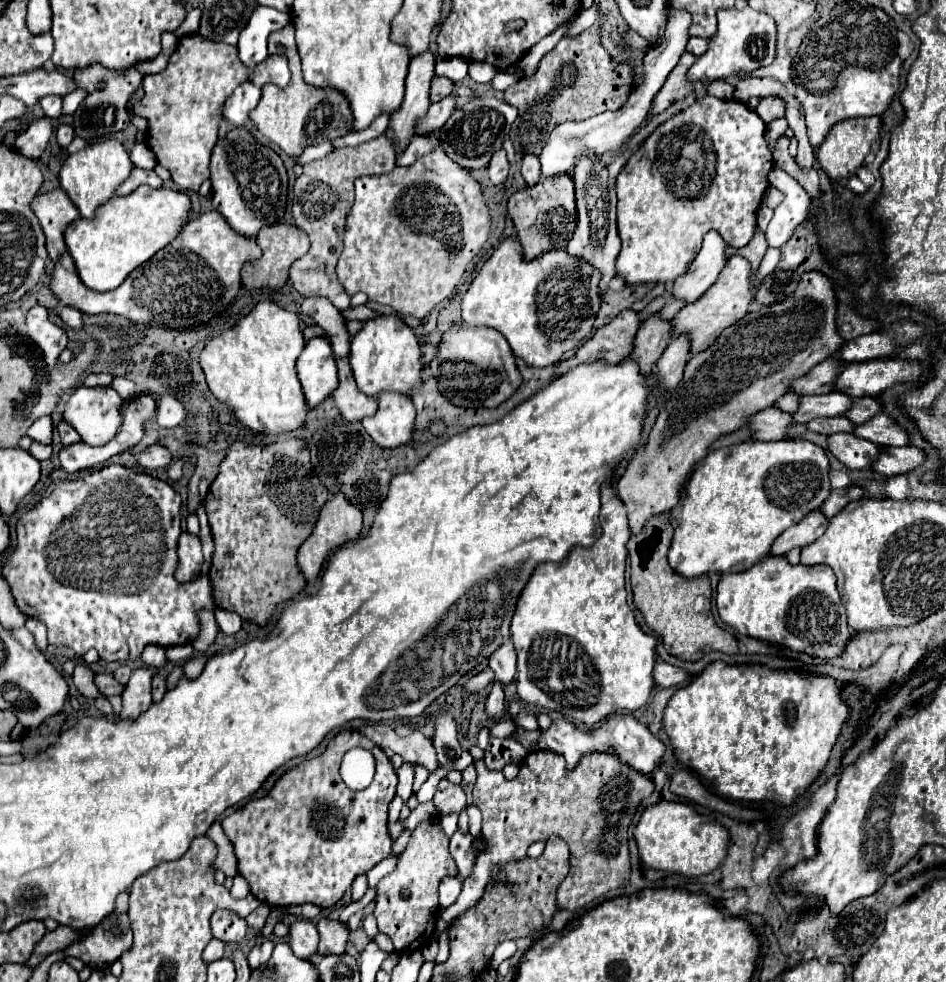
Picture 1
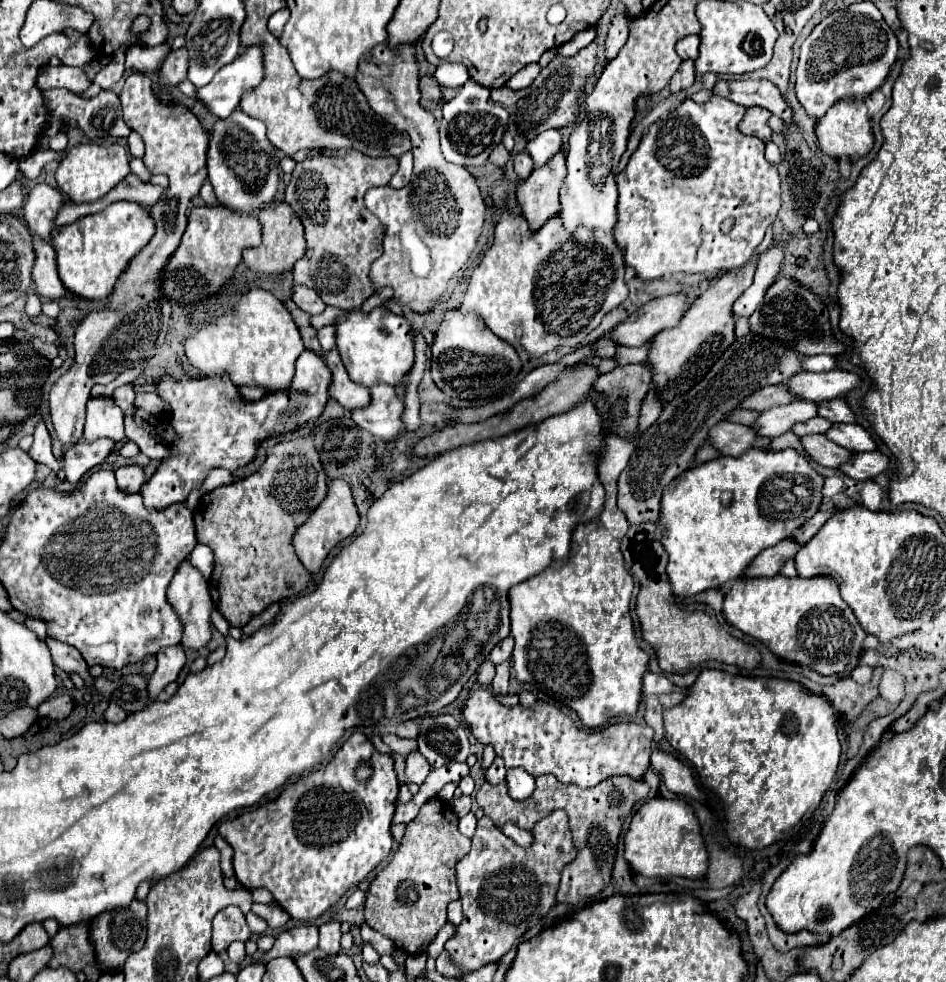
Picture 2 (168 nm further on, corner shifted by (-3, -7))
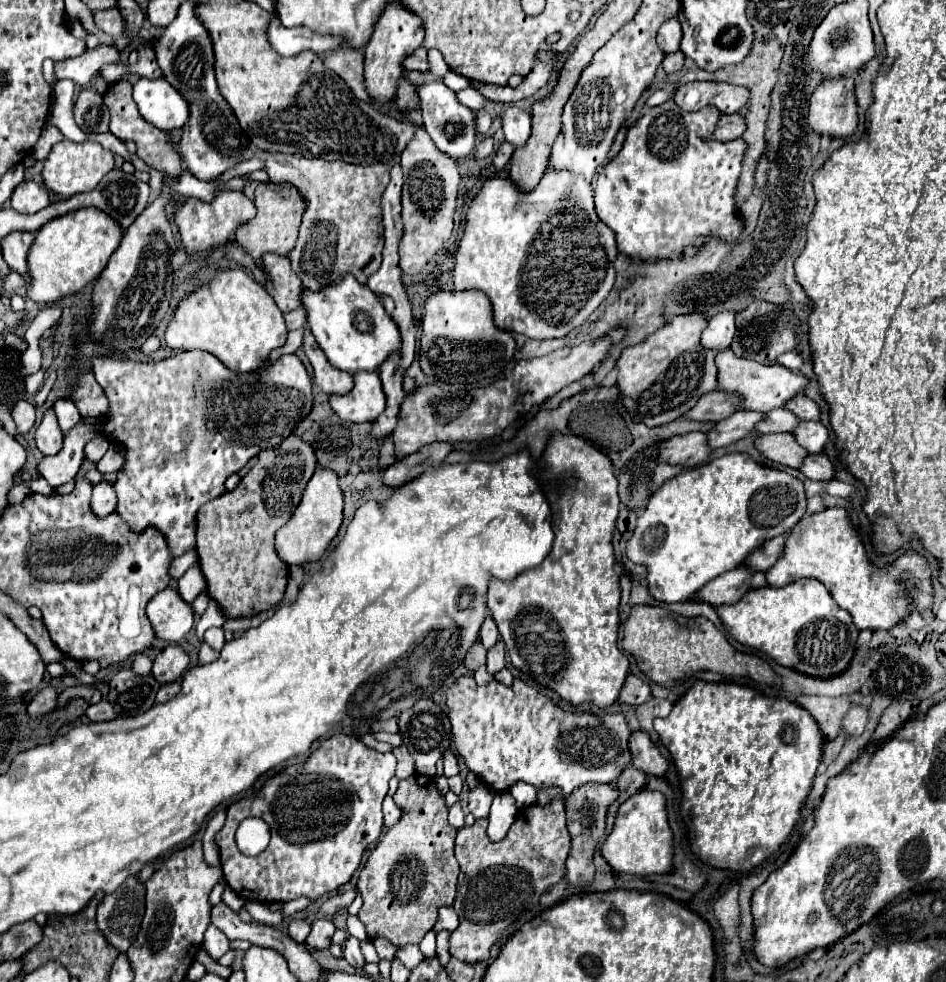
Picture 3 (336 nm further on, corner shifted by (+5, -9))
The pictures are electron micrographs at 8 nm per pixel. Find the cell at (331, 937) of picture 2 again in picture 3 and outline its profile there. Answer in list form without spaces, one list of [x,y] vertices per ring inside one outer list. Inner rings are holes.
[[[317,919],[311,925],[311,933],[307,937],[307,945],[311,949],[327,949],[331,945],[331,937],[335,933],[335,925],[329,919]]]

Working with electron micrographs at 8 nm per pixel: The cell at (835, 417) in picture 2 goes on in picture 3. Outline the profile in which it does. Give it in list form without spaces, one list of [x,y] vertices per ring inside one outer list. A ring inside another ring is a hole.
[[[797,395],[785,407],[791,409],[803,421],[817,421],[821,417],[821,407],[813,399],[809,399],[807,395]]]

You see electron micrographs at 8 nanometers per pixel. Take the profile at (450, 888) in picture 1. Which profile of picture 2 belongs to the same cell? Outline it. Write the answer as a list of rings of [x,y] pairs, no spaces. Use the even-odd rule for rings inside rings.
[[[459,899],[453,901],[453,903],[449,903],[449,907],[447,907],[447,919],[449,919],[449,923],[453,923],[453,925],[459,925],[459,923],[463,921],[461,901],[459,901]]]

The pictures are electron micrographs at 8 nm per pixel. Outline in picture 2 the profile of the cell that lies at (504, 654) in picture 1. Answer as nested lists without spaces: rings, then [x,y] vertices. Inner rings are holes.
[[[505,637],[503,641],[499,641],[499,643],[493,647],[493,651],[491,651],[491,655],[489,655],[489,661],[491,661],[493,665],[499,665],[501,661],[511,659],[511,653],[513,653],[513,637]]]

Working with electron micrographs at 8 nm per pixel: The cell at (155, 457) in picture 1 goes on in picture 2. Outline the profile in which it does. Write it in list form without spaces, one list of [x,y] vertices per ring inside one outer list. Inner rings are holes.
[[[121,467],[115,471],[117,477],[117,489],[123,493],[137,493],[137,489],[143,485],[145,475],[143,475],[143,467]]]

